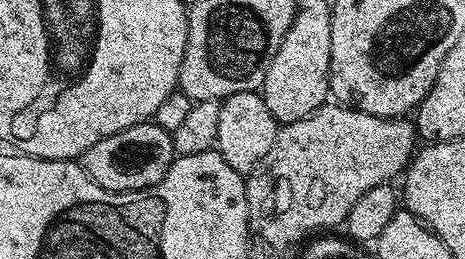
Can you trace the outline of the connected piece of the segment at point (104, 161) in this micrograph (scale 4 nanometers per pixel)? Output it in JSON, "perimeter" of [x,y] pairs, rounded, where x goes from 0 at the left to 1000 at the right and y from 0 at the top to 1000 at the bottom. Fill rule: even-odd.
{"perimeter":[[[314,471],[282,486],[273,502],[256,502],[256,517],[239,517],[230,533],[204,548],[204,564],[189,571],[170,606],[170,629],[183,653],[183,668],[206,710],[222,718],[222,734],[230,734],[232,741],[305,741],[308,730],[329,726],[346,699],[351,672],[359,672],[359,656],[374,610],[372,529],[366,510],[351,502],[340,479]]]}

